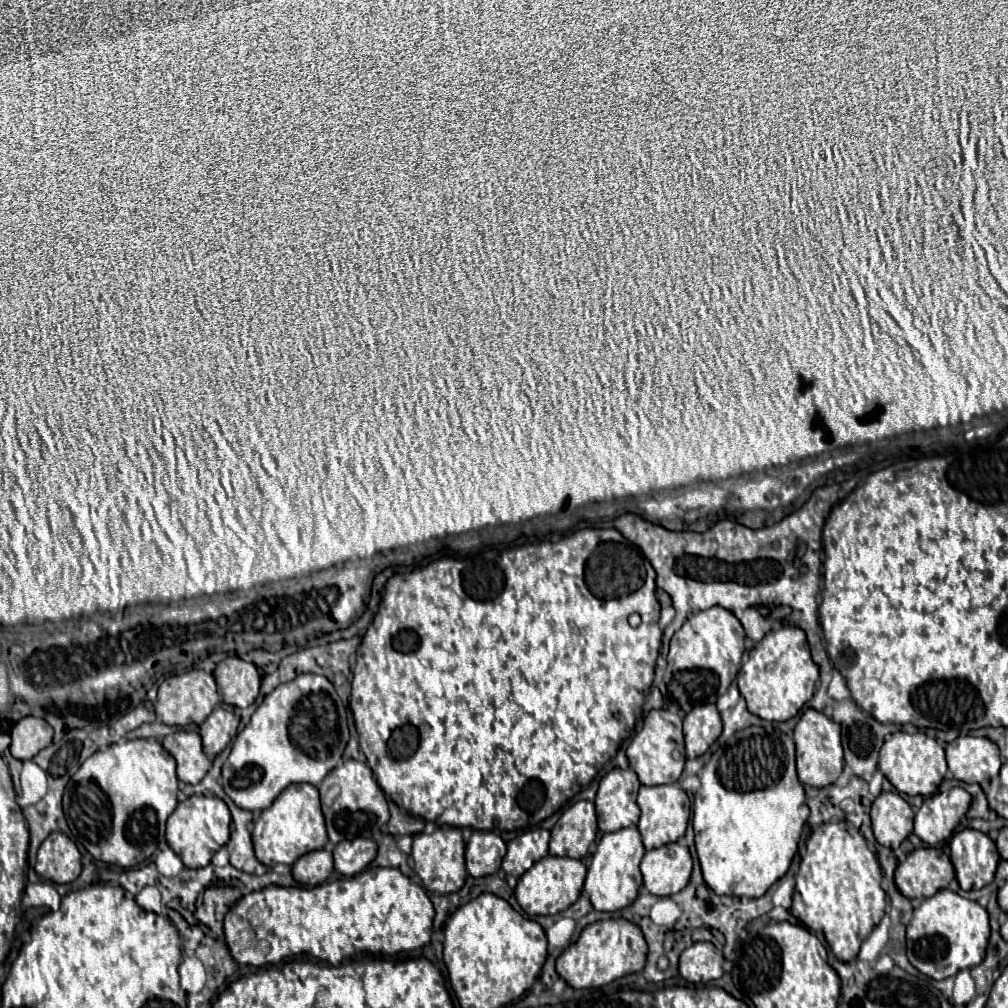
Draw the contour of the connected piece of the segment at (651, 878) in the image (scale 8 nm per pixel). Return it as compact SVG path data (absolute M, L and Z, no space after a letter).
M667 843L655 851L647 851L641 861L643 885L657 897L671 897L679 893L691 875L691 853L683 843Z

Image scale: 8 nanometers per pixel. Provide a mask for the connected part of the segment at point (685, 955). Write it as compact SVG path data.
M693 943L681 953L679 973L691 983L707 983L723 975L723 953L713 943Z

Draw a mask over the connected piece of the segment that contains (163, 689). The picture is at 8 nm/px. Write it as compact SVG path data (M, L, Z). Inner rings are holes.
M191 669L183 674L174 674L173 677L169 677L161 683L155 713L157 713L157 719L161 717L161 721L165 725L179 725L179 727L185 727L189 723L199 725L199 723L203 723L203 719L207 719L207 715L220 702L213 674L206 673L201 669Z

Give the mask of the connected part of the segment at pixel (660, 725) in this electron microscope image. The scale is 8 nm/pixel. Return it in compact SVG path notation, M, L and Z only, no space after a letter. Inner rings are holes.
M667 709L649 711L645 717L643 729L635 735L631 745L625 751L629 767L637 773L641 785L667 785L675 783L685 767L685 743L681 733L681 717L669 713Z

